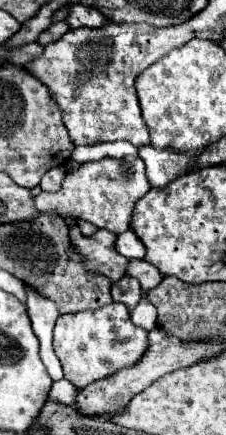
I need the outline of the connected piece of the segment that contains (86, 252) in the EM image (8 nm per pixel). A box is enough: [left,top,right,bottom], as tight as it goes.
[69,224,129,282]

